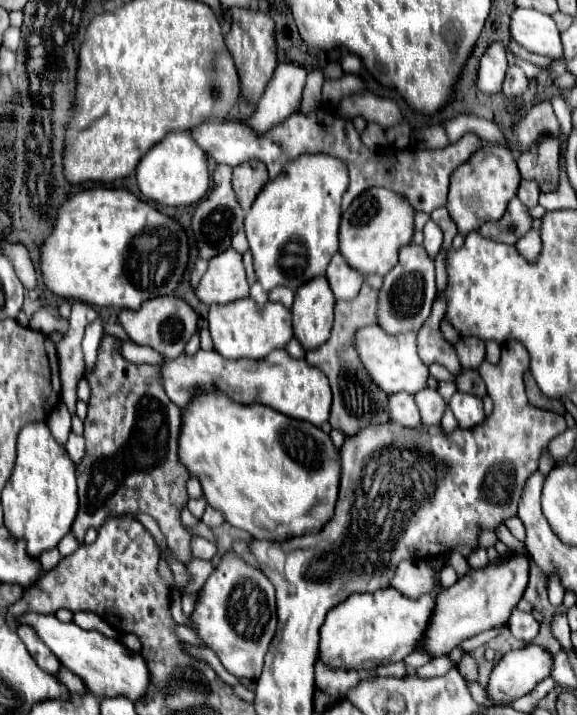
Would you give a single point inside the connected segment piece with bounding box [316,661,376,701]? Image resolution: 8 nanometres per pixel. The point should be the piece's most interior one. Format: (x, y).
(335, 684)

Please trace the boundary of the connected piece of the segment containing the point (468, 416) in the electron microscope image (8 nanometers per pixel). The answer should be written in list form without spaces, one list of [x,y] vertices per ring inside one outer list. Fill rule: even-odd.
[[[454,393],[450,399],[450,409],[458,421],[460,427],[476,427],[478,423],[484,421],[484,409],[482,409],[482,399],[480,397],[472,397],[468,393]]]

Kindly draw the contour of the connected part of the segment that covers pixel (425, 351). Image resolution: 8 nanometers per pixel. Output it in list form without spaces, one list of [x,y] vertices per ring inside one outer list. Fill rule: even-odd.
[[[437,298],[432,306],[432,311],[428,321],[422,325],[416,337],[416,347],[418,347],[418,357],[430,365],[430,363],[440,363],[444,365],[450,373],[460,369],[460,361],[456,357],[454,345],[446,341],[440,333],[440,319],[446,312],[446,301]]]

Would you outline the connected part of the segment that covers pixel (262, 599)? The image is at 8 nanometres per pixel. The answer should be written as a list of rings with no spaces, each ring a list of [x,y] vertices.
[[[230,549],[198,591],[194,613],[190,615],[190,629],[218,655],[232,675],[256,681],[262,673],[264,655],[274,637],[276,621],[276,597],[268,577]]]

